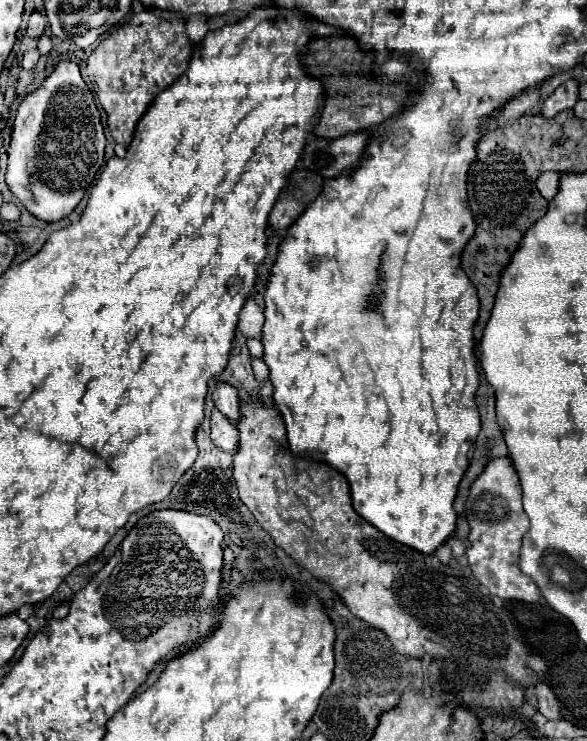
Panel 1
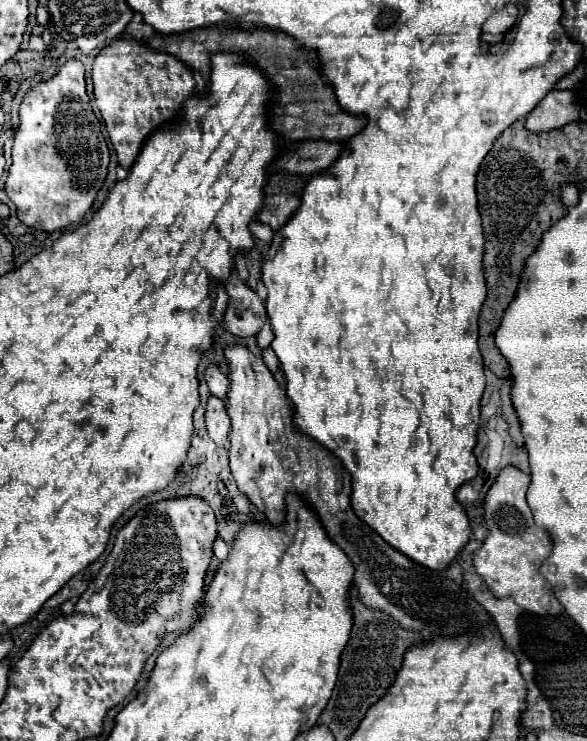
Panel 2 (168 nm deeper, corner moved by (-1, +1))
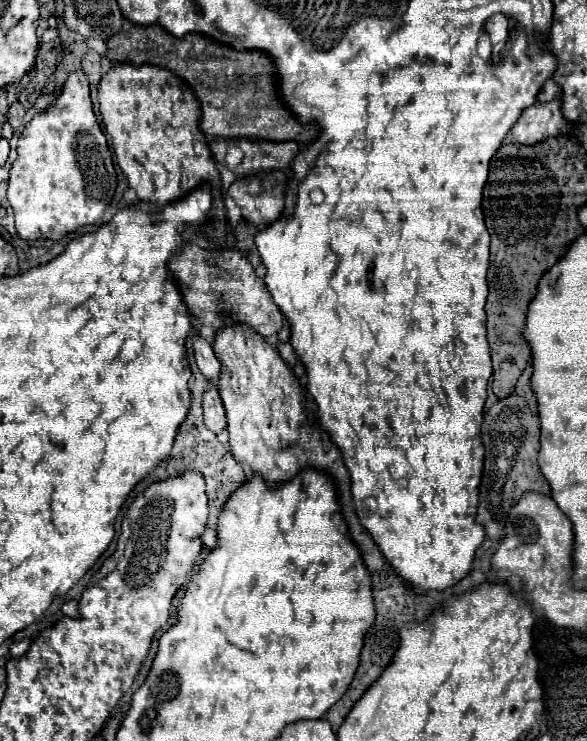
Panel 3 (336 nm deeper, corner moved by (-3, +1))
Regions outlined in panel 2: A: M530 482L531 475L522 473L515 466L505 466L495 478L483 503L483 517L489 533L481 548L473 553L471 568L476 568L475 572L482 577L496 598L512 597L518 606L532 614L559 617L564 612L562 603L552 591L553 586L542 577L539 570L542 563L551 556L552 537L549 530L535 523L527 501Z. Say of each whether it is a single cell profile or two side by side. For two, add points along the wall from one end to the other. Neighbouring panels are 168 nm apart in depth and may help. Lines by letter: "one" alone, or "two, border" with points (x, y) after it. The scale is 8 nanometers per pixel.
A: one

